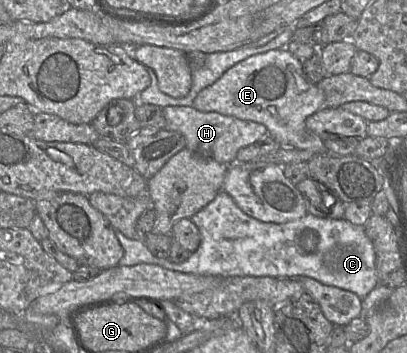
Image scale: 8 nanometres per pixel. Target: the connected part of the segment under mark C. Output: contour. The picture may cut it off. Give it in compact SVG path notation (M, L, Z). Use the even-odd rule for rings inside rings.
M224 190L191 218L197 226L201 243L187 261L173 263L151 254L143 241L132 240L115 229L124 250L119 265L155 264L169 270L211 275L221 278L254 276L273 278L310 277L328 286L351 291L361 299L378 284L376 253L364 226L343 219L320 218L307 213L304 217L286 223L262 222L244 213ZM305 230L318 234L319 243L314 253L306 253L300 246L300 235Z

